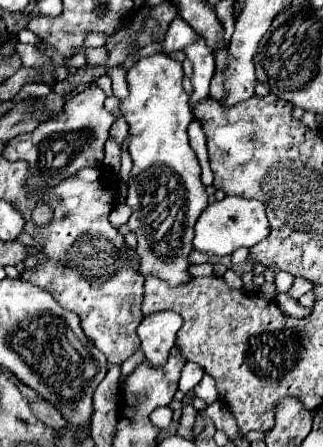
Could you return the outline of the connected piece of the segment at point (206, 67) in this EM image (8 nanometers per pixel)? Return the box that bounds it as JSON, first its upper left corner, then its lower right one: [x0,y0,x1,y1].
[186,37,214,105]

